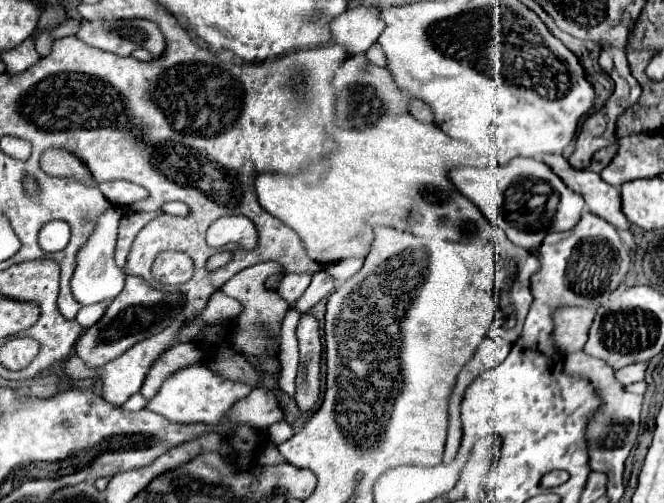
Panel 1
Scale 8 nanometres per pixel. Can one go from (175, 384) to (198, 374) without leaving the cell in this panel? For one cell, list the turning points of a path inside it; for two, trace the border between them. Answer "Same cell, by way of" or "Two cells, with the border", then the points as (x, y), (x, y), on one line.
Same cell, by way of (186, 381)

